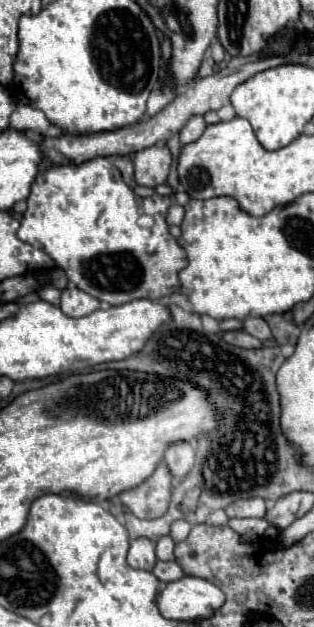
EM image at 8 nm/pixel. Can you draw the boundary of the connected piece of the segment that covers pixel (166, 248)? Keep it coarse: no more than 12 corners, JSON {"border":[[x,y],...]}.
{"border":[[52,166],[18,236],[100,302],[180,292],[168,196]]}

